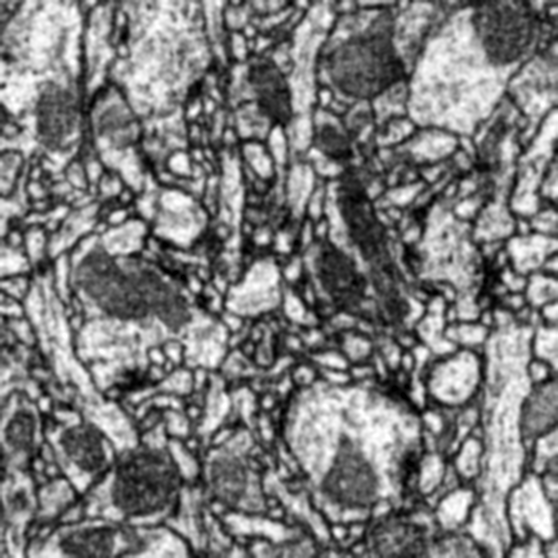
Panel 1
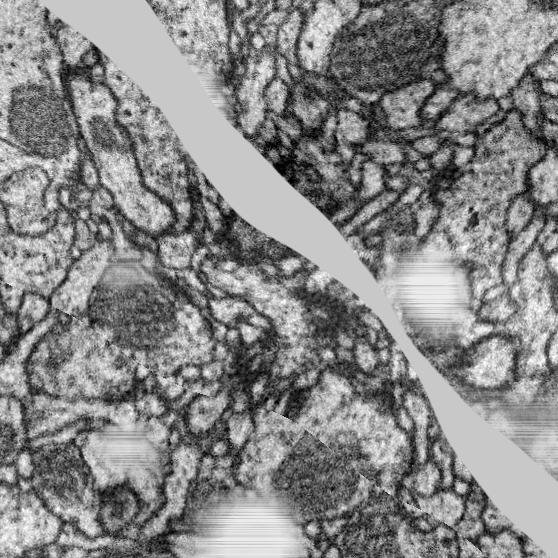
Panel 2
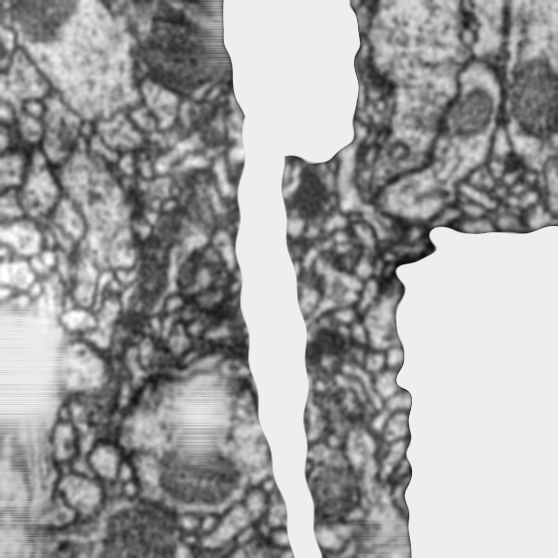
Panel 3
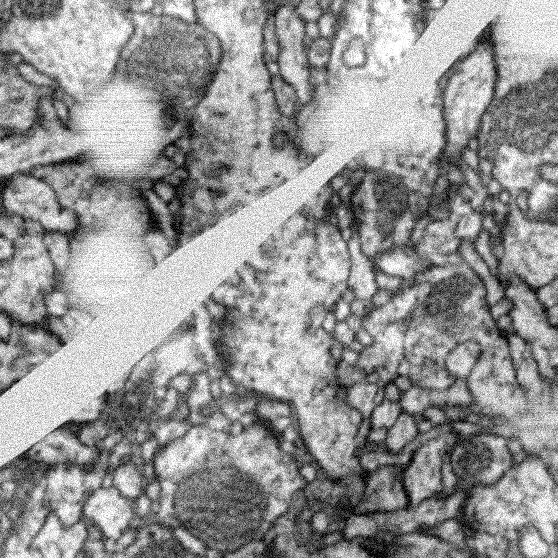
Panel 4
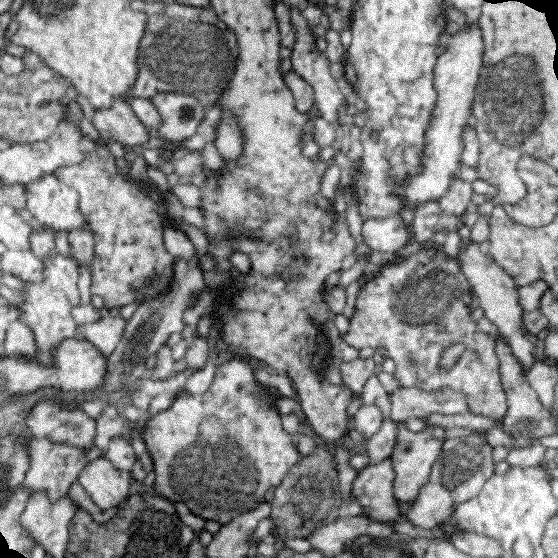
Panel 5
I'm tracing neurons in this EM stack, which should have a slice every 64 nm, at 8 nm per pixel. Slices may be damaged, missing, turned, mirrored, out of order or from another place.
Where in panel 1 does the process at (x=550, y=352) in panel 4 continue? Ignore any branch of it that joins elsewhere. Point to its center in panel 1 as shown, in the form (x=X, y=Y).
(x=127, y=239)

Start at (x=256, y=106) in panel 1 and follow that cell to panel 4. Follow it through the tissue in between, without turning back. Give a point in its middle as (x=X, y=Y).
(x=285, y=95)

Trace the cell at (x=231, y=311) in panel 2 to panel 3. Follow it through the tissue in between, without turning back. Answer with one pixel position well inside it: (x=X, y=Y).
(x=340, y=289)

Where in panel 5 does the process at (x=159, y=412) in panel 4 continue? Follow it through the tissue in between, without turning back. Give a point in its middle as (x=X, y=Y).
(x=164, y=368)

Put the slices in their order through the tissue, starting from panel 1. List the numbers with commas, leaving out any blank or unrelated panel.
1, 3, 2, 5, 4

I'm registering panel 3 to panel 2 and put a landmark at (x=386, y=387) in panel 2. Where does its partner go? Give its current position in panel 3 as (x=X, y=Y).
(x=153, y=379)

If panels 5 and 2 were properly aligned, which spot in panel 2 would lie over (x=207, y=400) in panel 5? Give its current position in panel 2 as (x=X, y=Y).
(x=358, y=411)

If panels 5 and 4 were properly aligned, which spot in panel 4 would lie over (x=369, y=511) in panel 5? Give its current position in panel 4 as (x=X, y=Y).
(x=384, y=507)

